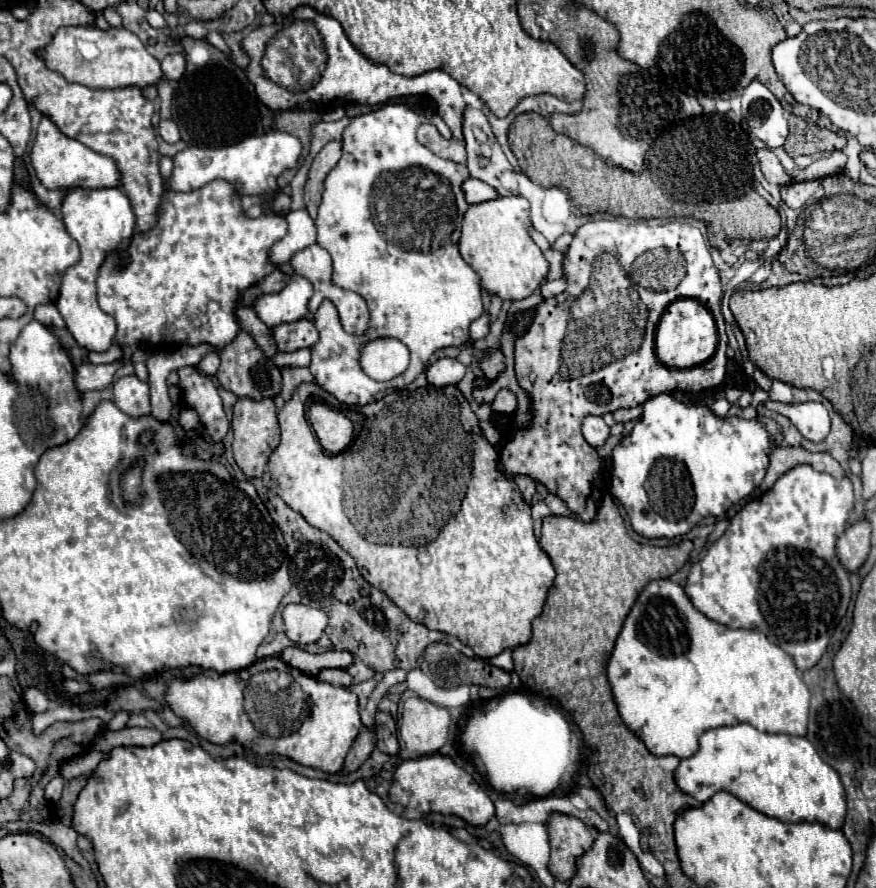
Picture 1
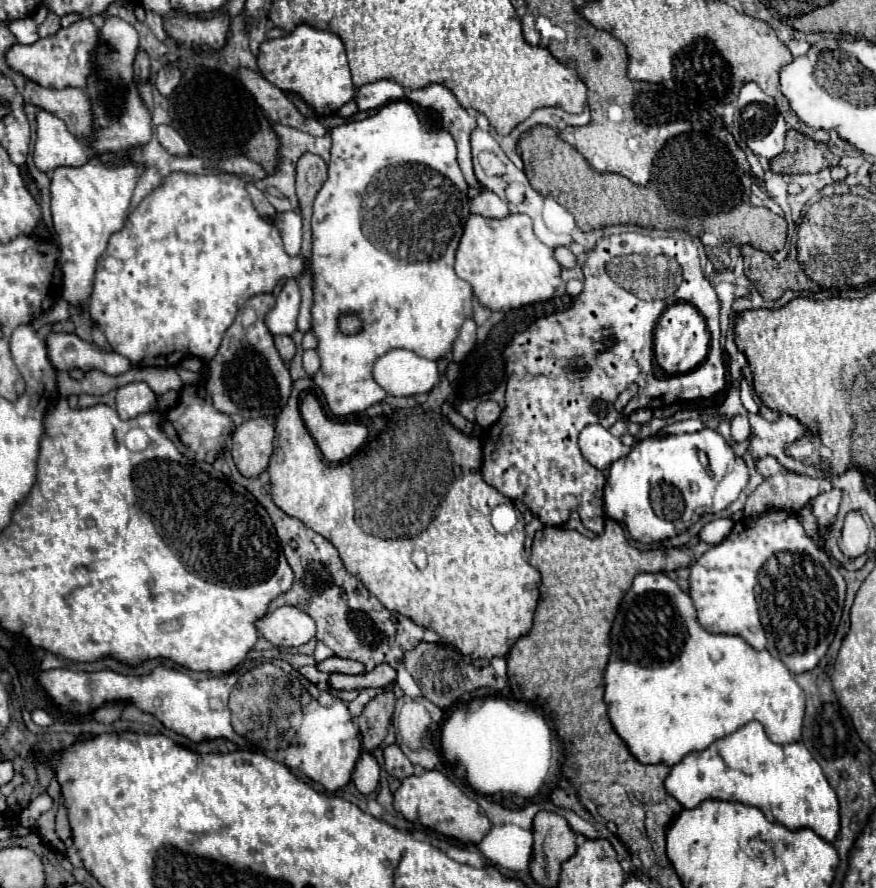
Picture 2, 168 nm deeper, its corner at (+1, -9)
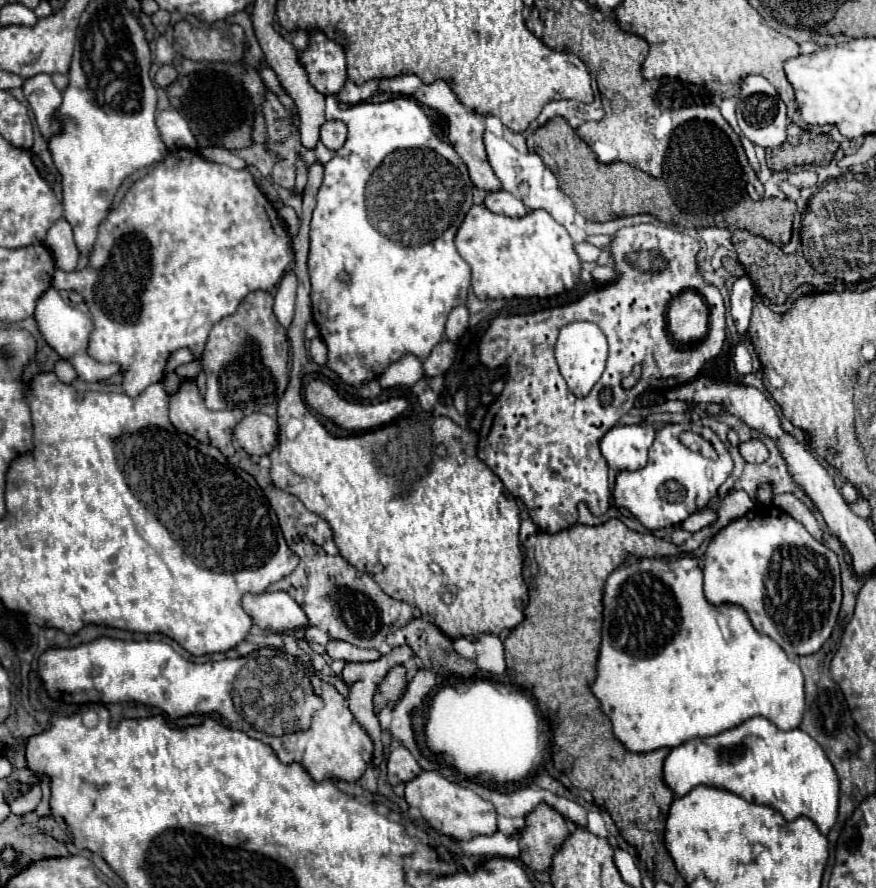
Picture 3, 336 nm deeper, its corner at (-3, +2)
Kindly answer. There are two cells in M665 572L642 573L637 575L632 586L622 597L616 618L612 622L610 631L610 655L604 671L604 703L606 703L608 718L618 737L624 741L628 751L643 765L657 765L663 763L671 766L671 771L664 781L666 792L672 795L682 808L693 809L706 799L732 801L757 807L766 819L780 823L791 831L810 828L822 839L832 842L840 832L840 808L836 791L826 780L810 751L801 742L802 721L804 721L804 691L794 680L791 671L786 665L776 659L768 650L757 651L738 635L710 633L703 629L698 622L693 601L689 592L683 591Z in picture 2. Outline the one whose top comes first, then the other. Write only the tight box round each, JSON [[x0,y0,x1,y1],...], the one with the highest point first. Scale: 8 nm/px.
[[604,572,804,766],[664,721,840,842]]

